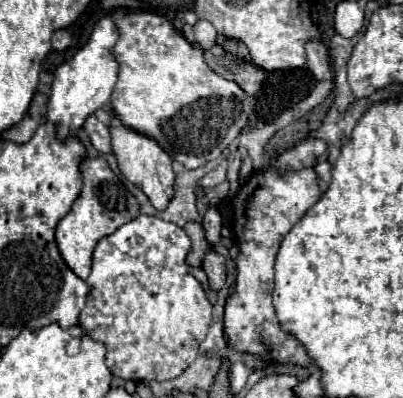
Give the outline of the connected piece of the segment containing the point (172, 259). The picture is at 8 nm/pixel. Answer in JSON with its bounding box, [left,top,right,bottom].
[79,215,211,381]

